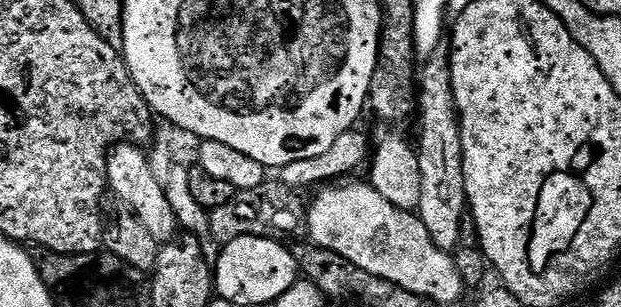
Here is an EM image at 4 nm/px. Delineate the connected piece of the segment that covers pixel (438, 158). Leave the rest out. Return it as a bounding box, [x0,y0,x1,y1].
[416,52,468,250]

